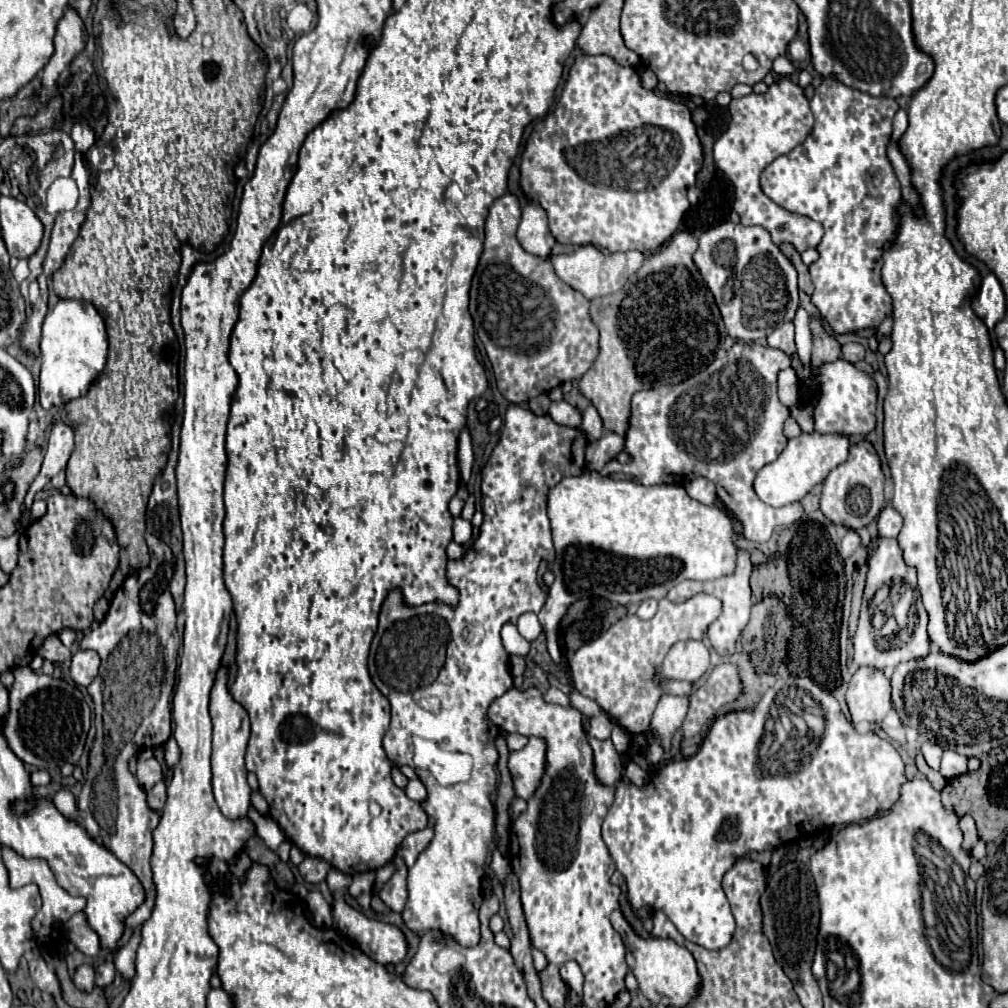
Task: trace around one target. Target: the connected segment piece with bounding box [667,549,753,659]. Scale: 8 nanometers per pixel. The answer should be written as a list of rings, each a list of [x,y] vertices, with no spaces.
[[[741,549],[739,559],[737,559],[737,569],[735,569],[735,573],[731,577],[721,577],[721,579],[715,579],[715,581],[683,581],[683,583],[675,585],[667,595],[671,601],[685,601],[693,593],[705,591],[705,593],[711,593],[711,595],[715,595],[715,597],[719,597],[723,601],[721,617],[709,627],[709,641],[711,641],[713,649],[725,659],[735,653],[737,639],[741,637],[745,625],[749,623],[749,611],[751,611],[751,605],[753,605],[751,603],[751,589],[749,589],[751,571],[753,571],[753,565],[749,561],[749,553],[745,549]]]

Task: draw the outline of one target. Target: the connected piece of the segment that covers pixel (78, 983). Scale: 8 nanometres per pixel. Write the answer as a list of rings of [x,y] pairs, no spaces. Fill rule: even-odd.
[[[91,965],[77,967],[77,971],[73,975],[73,983],[81,991],[91,991],[95,987],[95,971],[93,971],[93,967]]]

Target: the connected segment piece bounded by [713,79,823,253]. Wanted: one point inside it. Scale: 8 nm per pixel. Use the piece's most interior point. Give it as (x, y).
(763, 126)

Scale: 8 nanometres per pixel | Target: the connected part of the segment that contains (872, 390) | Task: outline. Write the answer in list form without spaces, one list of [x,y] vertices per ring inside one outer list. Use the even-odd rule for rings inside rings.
[[[837,359],[821,369],[813,369],[813,377],[807,383],[809,389],[819,389],[819,405],[815,409],[815,429],[819,433],[839,435],[867,435],[875,429],[875,407],[877,407],[877,385],[875,381],[857,371],[849,361]]]

